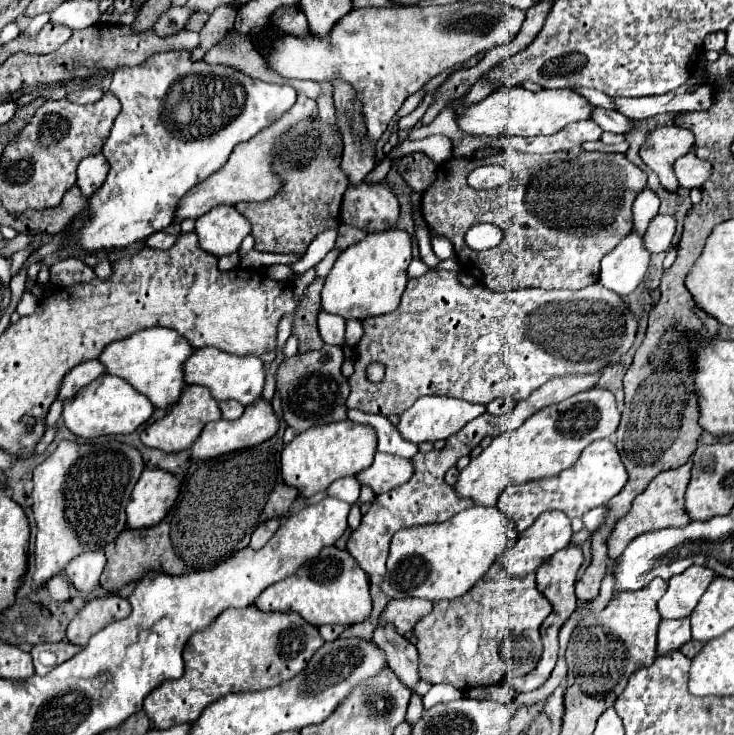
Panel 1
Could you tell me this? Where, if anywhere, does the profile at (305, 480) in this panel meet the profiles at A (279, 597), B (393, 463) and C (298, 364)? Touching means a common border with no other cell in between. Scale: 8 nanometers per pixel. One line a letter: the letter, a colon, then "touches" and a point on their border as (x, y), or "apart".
A: apart
B: touches (368, 466)
C: touches (321, 426)

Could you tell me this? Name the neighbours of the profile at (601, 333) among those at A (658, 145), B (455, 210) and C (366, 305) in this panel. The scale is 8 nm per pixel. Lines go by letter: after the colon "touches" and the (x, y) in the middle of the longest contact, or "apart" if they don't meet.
A: apart
B: touches (536, 287)
C: touches (393, 309)

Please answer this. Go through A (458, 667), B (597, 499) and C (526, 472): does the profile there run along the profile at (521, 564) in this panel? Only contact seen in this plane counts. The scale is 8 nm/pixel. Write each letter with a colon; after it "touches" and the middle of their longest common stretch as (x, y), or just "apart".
A: touches (511, 575)
B: touches (547, 511)
C: apart

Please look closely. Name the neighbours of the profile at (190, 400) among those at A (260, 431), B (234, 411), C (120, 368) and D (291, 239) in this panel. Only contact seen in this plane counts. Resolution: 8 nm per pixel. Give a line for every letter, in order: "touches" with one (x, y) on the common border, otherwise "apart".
A: touches (202, 430)
B: touches (220, 409)
C: touches (179, 399)
D: apart

